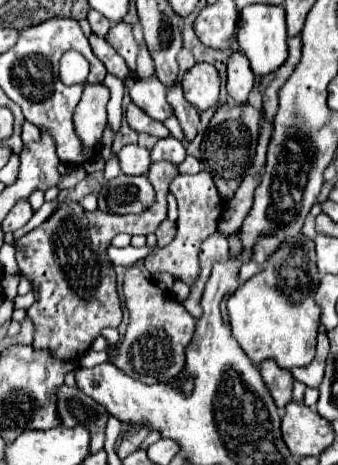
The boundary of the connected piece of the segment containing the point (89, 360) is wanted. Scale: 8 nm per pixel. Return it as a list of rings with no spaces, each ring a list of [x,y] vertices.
[[[92,351],[92,353],[88,353],[88,355],[84,355],[84,357],[80,359],[80,365],[82,365],[82,367],[94,367],[94,365],[104,363],[104,361],[110,361],[108,351],[100,351],[100,353]]]

